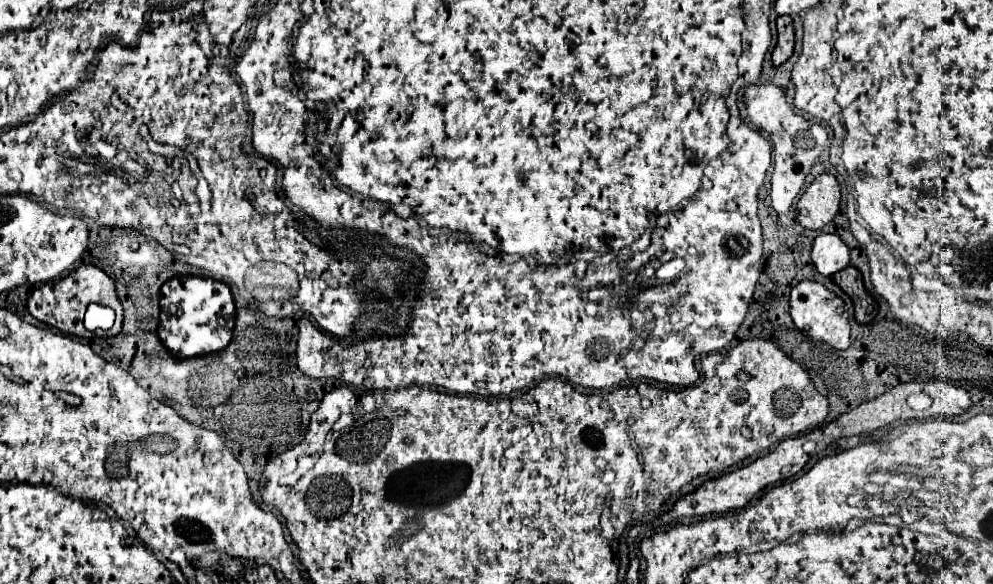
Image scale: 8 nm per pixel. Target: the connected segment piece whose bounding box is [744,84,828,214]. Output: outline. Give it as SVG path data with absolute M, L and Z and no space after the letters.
M750 84L744 90L744 102L748 118L762 130L768 132L772 144L774 144L774 172L772 172L772 208L778 214L788 212L788 208L794 204L794 198L798 196L806 176L812 170L812 164L822 154L828 134L826 128L818 122L806 120L800 114L794 114L794 110L786 102L786 94L774 86L774 84Z

